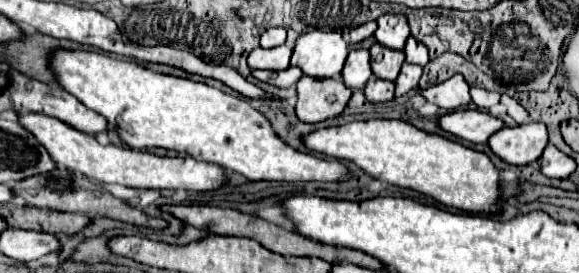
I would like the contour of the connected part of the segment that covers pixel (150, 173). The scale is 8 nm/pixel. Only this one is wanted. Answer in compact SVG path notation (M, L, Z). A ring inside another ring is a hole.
M21 114L21 124L31 130L31 134L47 148L51 158L65 166L71 172L81 172L87 178L105 182L105 184L121 184L131 188L157 188L157 190L193 190L193 192L211 192L219 190L227 184L227 172L211 162L201 162L191 156L155 156L149 152L119 148L119 146L101 146L93 136L83 134L55 118L43 114Z

